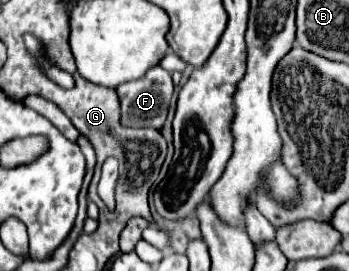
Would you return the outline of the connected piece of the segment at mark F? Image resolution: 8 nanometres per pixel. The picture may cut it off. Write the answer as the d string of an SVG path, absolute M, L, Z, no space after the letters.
M154 67L142 79L118 87L122 105L122 123L128 127L162 129L174 85L166 69Z

